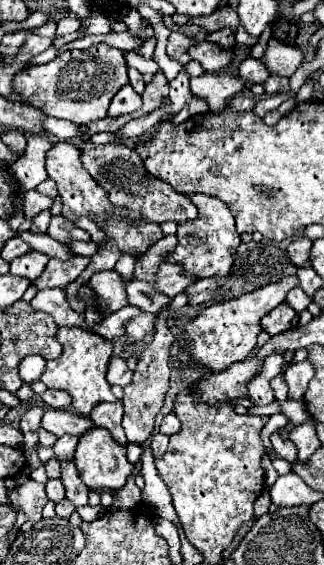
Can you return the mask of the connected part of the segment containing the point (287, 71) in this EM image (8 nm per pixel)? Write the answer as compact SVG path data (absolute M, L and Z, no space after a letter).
M276 38L268 40L266 52L260 58L260 62L264 62L268 72L276 76L292 76L294 70L302 64L302 60L304 60L304 54L296 46L286 46Z

